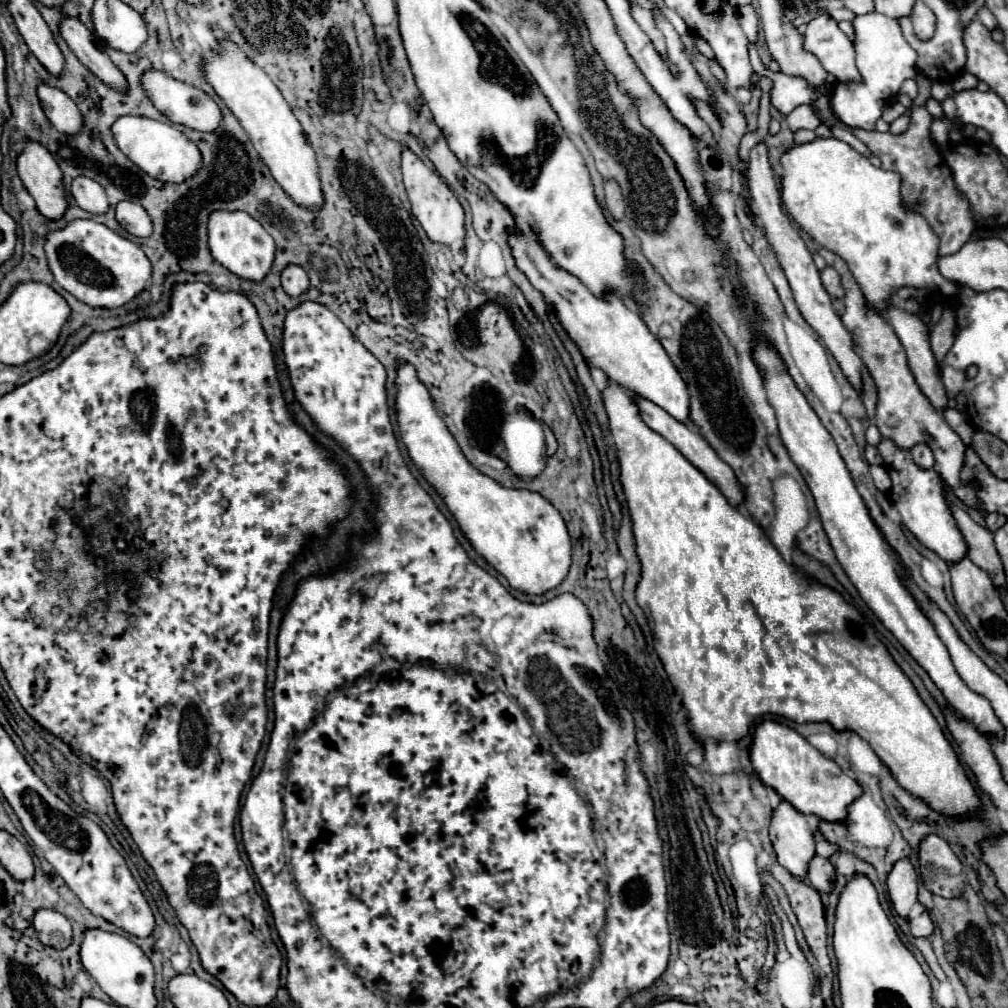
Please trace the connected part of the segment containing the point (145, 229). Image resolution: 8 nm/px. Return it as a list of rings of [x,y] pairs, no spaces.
[[[121,201],[117,205],[117,221],[119,225],[133,237],[149,237],[153,233],[153,223],[149,213],[133,203],[133,201]]]

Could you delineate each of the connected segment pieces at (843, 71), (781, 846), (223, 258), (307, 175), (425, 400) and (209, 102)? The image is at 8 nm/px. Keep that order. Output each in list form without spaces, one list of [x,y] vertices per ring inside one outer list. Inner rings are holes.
[[[827,13],[817,15],[813,27],[809,25],[805,29],[805,49],[811,51],[837,81],[863,81],[855,67],[855,47],[851,39]]]
[[[783,799],[773,811],[769,837],[779,863],[795,877],[803,879],[809,859],[815,855],[815,839],[805,815]]]
[[[213,213],[213,217],[209,217],[209,249],[217,263],[249,281],[265,279],[275,259],[273,237],[247,213]]]
[[[223,41],[223,51],[215,51],[213,57],[203,59],[205,79],[213,85],[215,93],[225,101],[225,105],[233,111],[233,115],[243,125],[249,135],[253,147],[257,149],[263,163],[269,167],[273,179],[281,185],[281,189],[301,207],[321,209],[325,205],[325,197],[319,181],[319,167],[315,159],[313,147],[307,143],[307,137],[301,129],[301,123],[285,105],[279,89],[269,81],[257,65],[253,65],[233,41]]]
[[[399,365],[397,389],[397,419],[409,457],[421,469],[425,479],[441,493],[477,553],[505,575],[511,587],[523,593],[541,595],[557,587],[571,565],[571,539],[561,513],[539,493],[507,489],[471,467],[435,411],[429,391],[417,381],[411,365]]]
[[[147,71],[147,73],[143,73],[141,83],[143,83],[143,89],[145,89],[147,97],[153,101],[153,105],[171,123],[179,123],[179,125],[191,127],[195,131],[205,131],[205,133],[211,133],[211,131],[215,131],[221,125],[223,115],[221,115],[219,105],[207,93],[203,93],[201,89],[195,89],[195,87],[183,83],[183,81],[171,79],[163,71]]]

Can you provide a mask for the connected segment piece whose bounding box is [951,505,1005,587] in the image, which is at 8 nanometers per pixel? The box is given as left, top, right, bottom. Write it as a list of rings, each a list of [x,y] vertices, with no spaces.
[[[951,505],[951,509],[953,509],[953,517],[957,519],[957,525],[959,525],[959,529],[969,545],[967,557],[991,577],[995,587],[1005,587],[1005,571],[1001,565],[999,553],[995,549],[995,543],[993,543],[993,533],[987,531],[985,527],[979,527],[957,505]]]

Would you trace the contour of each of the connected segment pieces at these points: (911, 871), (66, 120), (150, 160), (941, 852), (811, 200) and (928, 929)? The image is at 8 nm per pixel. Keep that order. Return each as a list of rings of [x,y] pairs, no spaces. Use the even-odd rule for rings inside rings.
[[[909,857],[899,859],[887,877],[889,897],[901,917],[909,917],[911,907],[917,903],[917,871]]]
[[[41,85],[39,99],[41,99],[41,107],[47,119],[59,133],[79,135],[79,123],[83,123],[83,117],[69,95],[49,85]]]
[[[133,115],[119,117],[113,123],[113,135],[119,149],[139,169],[143,169],[147,175],[163,183],[183,183],[191,179],[199,171],[201,161],[203,161],[199,147],[191,139],[187,139],[181,131],[177,131],[173,125],[159,123],[147,117],[133,117]]]
[[[927,835],[921,841],[921,849],[919,849],[919,871],[921,871],[921,879],[927,891],[931,891],[933,895],[939,897],[961,897],[963,895],[963,887],[965,887],[965,879],[961,877],[963,873],[963,865],[961,861],[955,857],[955,853],[951,851],[949,843],[937,835]]]
[[[831,137],[831,139],[815,139],[813,143],[797,145],[789,149],[781,157],[783,165],[783,203],[795,223],[813,237],[821,247],[839,255],[853,273],[857,285],[861,287],[865,301],[869,307],[877,309],[877,313],[885,313],[889,307],[891,295],[901,287],[921,287],[935,289],[945,299],[955,299],[959,293],[959,285],[941,277],[937,271],[937,247],[939,237],[925,221],[923,215],[909,211],[901,201],[901,177],[895,171],[885,171],[881,167],[873,167],[867,157],[857,153],[847,143]]]
[[[923,911],[919,917],[911,919],[911,933],[915,937],[929,937],[933,933],[933,929],[935,929],[935,925],[933,925],[927,911]]]

